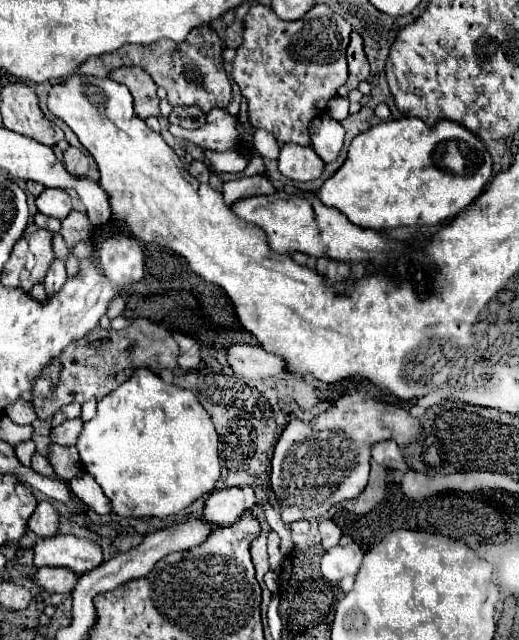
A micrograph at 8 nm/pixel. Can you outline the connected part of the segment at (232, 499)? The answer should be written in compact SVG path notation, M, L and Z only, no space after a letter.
M230 487L214 491L202 509L202 521L222 527L232 525L246 509L252 509L256 503L252 487Z

